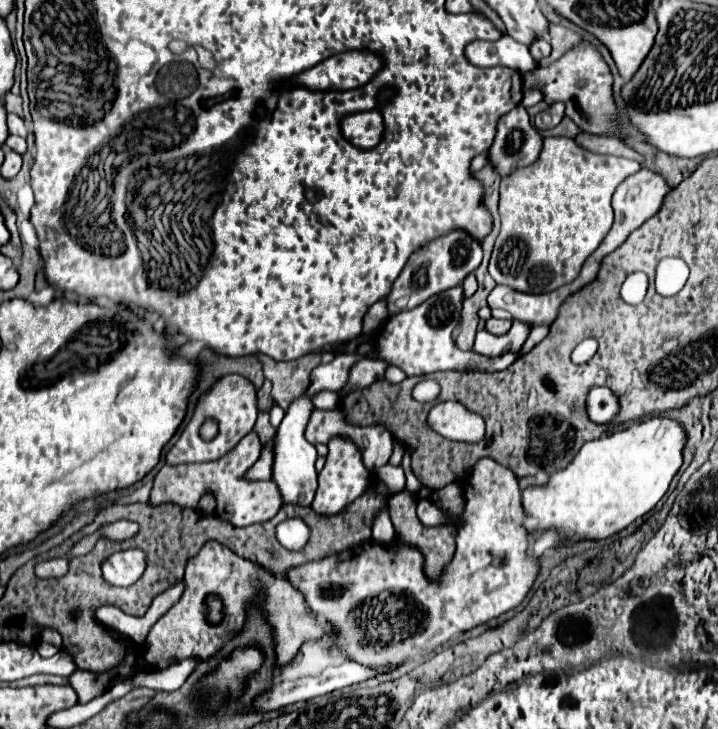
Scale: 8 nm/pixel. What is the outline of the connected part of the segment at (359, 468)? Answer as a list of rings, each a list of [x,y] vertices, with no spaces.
[[[335,436],[329,440],[329,454],[323,470],[319,472],[319,488],[311,508],[319,514],[339,514],[355,498],[363,496],[373,486],[373,474],[365,468],[361,448],[347,436]]]

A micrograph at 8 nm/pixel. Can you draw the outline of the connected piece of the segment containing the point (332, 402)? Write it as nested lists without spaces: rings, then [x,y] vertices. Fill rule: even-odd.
[[[321,390],[313,396],[313,404],[315,408],[321,408],[321,410],[331,410],[338,405],[339,396],[335,392],[329,392],[329,390]]]

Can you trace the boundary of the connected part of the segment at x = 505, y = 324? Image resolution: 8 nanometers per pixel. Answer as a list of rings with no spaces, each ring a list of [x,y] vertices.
[[[489,318],[489,320],[485,322],[485,328],[487,328],[491,334],[505,334],[505,332],[511,328],[511,320]]]

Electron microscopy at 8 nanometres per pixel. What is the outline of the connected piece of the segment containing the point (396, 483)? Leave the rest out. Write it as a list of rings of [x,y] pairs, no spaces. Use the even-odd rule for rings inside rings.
[[[383,466],[381,470],[377,470],[379,480],[385,482],[385,486],[389,488],[391,494],[401,492],[405,488],[405,470],[403,466]]]

